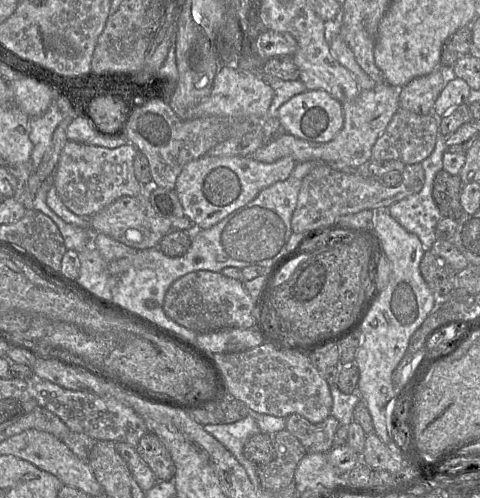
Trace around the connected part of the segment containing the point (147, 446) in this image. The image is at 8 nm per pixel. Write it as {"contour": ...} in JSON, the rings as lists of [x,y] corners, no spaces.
{"contour":[[[146,433],[136,446],[140,458],[153,471],[158,481],[173,481],[175,465],[161,440],[153,433]]]}

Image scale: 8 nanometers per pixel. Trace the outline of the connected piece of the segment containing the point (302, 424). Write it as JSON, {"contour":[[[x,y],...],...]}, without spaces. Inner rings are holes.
{"contour":[[[290,414],[286,418],[286,429],[301,442],[307,454],[329,452],[339,425],[332,415],[320,423],[311,423],[299,414]]]}

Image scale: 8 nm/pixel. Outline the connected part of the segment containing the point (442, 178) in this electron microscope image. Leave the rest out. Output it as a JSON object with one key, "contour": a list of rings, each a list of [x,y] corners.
{"contour":[[[444,169],[440,170],[434,179],[432,197],[440,209],[442,217],[458,220],[464,213],[460,204],[461,179],[451,175]]]}

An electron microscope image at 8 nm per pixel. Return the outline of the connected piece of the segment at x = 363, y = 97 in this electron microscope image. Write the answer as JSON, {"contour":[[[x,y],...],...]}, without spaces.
{"contour":[[[386,82],[376,83],[376,86],[373,89],[361,91],[355,100],[341,103],[343,108],[344,124],[341,131],[331,141],[326,143],[310,142],[285,133],[278,139],[272,140],[256,150],[251,156],[242,157],[251,157],[259,162],[272,163],[283,157],[290,156],[296,161],[296,163],[307,161],[324,161],[343,162],[352,167],[367,166],[371,159],[373,145],[378,137],[385,131],[392,117],[399,108],[399,95],[400,88],[395,88]]]}

